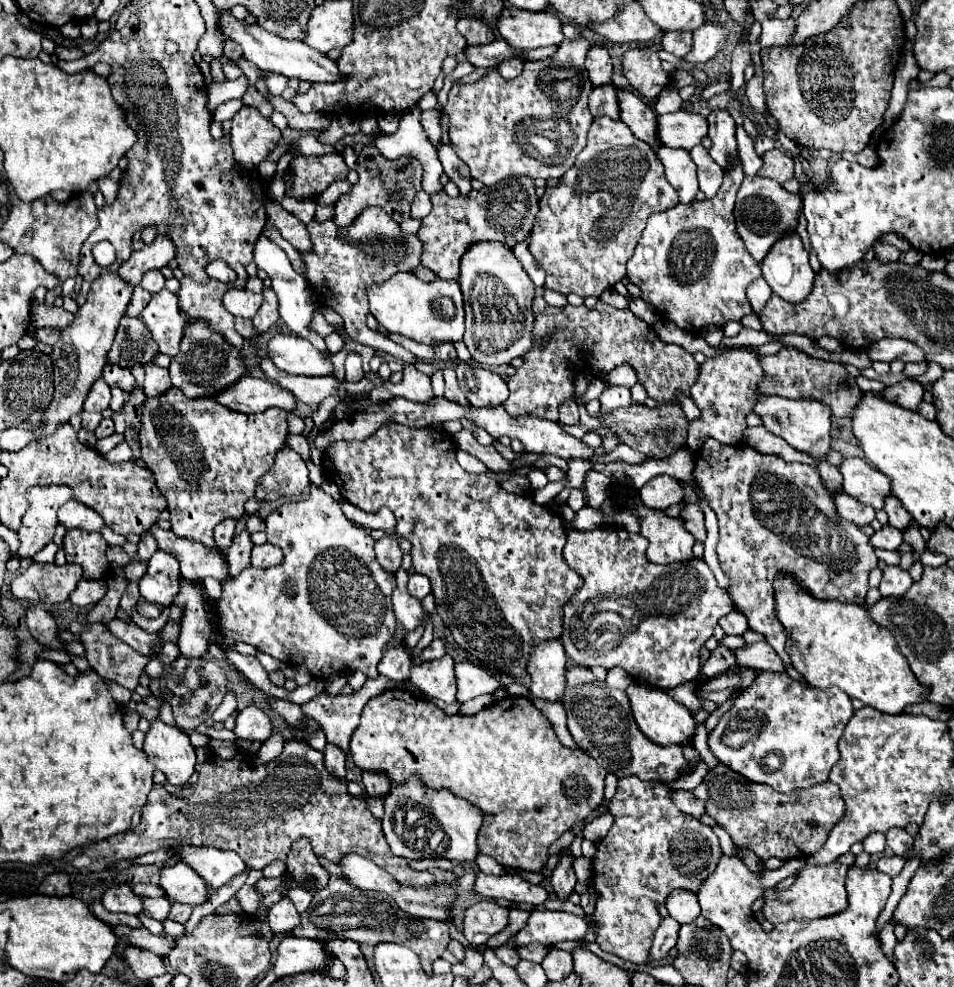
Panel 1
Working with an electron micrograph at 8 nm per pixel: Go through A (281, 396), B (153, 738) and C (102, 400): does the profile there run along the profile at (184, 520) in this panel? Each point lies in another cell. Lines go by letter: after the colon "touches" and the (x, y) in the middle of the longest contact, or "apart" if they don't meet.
A: touches (247, 412)
B: apart
C: apart

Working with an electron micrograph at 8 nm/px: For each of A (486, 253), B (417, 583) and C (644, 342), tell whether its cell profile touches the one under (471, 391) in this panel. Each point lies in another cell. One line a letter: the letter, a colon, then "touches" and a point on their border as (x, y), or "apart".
A: touches (481, 365)
B: apart
C: touches (507, 393)

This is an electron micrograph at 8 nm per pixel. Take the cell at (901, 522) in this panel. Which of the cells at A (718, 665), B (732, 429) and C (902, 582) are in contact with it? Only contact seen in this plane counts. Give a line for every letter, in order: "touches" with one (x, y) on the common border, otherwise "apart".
A: apart
B: apart
C: apart

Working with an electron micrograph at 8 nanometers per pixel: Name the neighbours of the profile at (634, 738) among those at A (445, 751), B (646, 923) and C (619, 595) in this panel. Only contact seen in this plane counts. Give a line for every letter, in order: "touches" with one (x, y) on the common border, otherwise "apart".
A: touches (594, 758)
B: touches (641, 778)
C: touches (582, 665)

